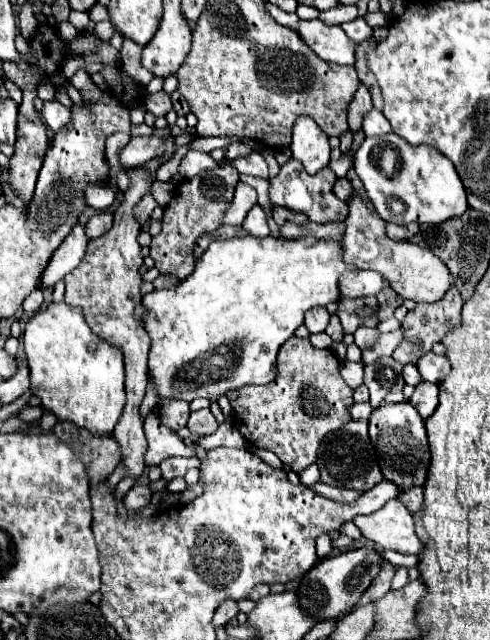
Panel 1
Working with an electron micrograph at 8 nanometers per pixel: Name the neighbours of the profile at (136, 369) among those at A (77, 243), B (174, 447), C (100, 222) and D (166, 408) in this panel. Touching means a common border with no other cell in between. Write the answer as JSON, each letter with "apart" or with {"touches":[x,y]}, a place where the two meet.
{"A":{"touches":[81,260]},"B":{"touches":[146,443]},"C":{"touches":[106,232]},"D":"apart"}

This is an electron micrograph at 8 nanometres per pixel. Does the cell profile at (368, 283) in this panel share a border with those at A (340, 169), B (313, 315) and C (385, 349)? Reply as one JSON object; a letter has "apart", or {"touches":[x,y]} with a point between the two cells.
{"A":"apart","B":"apart","C":"apart"}

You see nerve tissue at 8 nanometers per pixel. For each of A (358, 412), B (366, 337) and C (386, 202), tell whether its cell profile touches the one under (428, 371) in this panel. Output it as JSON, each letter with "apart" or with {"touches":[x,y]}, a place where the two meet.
{"A":"apart","B":"apart","C":"apart"}

